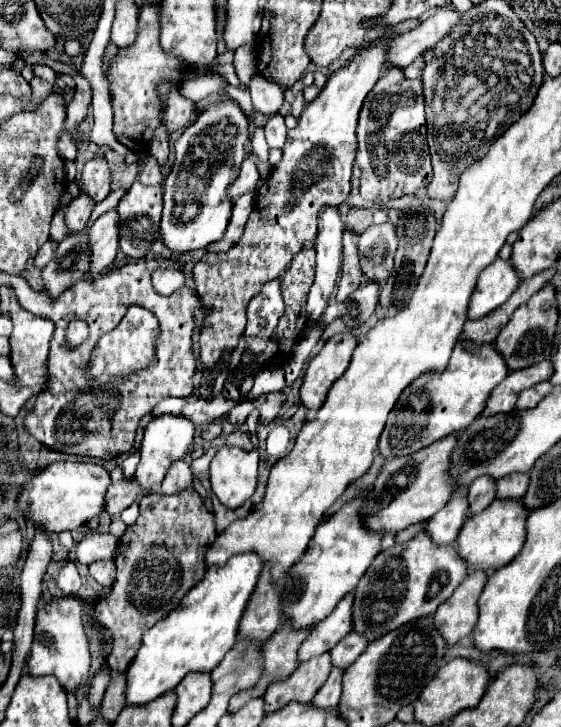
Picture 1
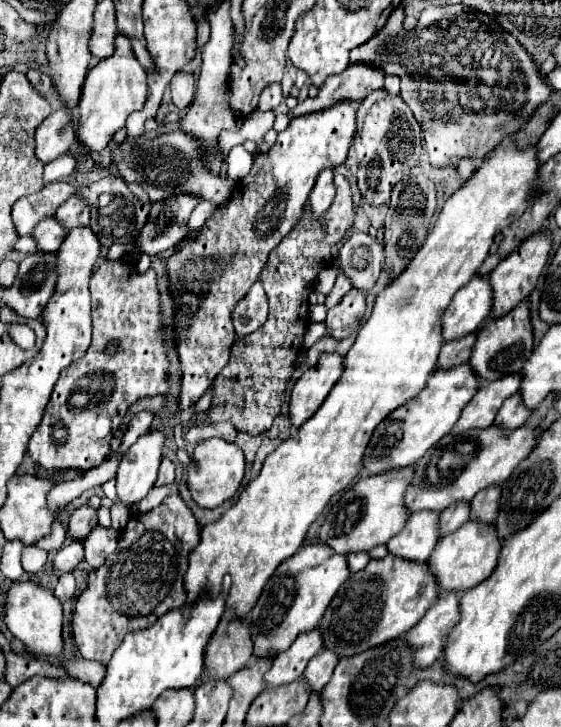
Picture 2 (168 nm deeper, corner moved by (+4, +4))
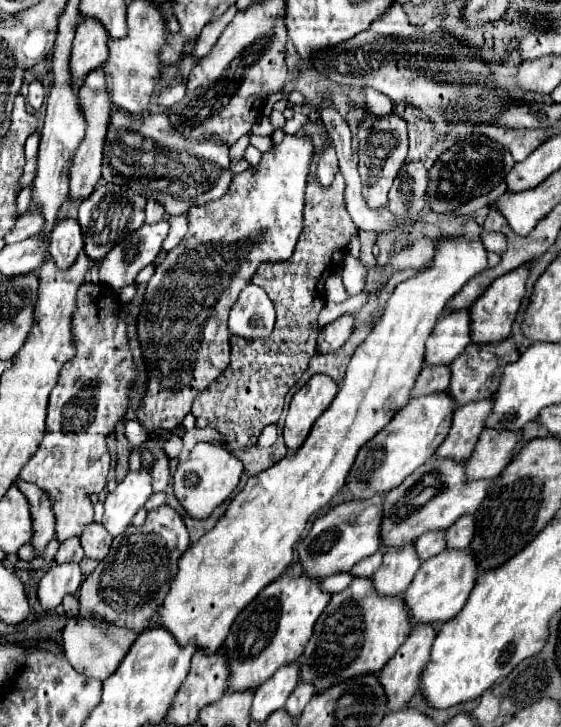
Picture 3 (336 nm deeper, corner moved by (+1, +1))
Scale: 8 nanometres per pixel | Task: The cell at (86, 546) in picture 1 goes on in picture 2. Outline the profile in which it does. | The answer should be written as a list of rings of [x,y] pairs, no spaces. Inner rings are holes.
[[[71,542],[67,546],[63,546],[51,560],[53,566],[53,576],[59,578],[67,572],[73,572],[77,568],[77,564],[83,560],[83,544],[81,542]]]

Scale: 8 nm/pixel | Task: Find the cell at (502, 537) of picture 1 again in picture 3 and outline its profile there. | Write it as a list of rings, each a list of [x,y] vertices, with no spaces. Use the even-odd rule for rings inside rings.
[[[444,549],[442,553],[434,555],[434,559],[424,561],[404,593],[406,605],[412,611],[412,621],[440,625],[452,619],[470,597],[470,591],[474,589],[478,575],[480,573],[478,567],[474,567],[474,555],[470,555],[470,551]]]

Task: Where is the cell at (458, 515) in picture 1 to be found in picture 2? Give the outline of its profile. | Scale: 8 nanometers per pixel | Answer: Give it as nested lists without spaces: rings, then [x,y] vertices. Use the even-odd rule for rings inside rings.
[[[417,512],[411,514],[399,534],[387,542],[387,552],[409,562],[425,562],[431,548],[439,542],[437,512]]]

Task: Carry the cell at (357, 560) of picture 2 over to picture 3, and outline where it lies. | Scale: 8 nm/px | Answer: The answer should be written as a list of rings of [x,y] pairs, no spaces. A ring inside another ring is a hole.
[[[342,571],[340,575],[330,575],[330,577],[326,577],[324,581],[322,581],[322,589],[324,591],[328,591],[328,593],[338,593],[338,591],[342,591],[342,589],[346,589],[348,585],[350,585],[350,581],[352,581],[352,575],[348,573],[348,571]]]

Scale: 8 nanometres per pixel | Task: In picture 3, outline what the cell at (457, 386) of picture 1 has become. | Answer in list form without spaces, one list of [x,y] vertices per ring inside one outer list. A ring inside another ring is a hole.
[[[448,391],[410,399],[410,403],[400,409],[398,415],[360,449],[356,463],[348,475],[348,489],[352,497],[368,499],[374,493],[388,493],[390,489],[398,487],[442,445],[442,439],[446,439],[446,431],[450,431],[456,407],[458,403],[450,399]]]

